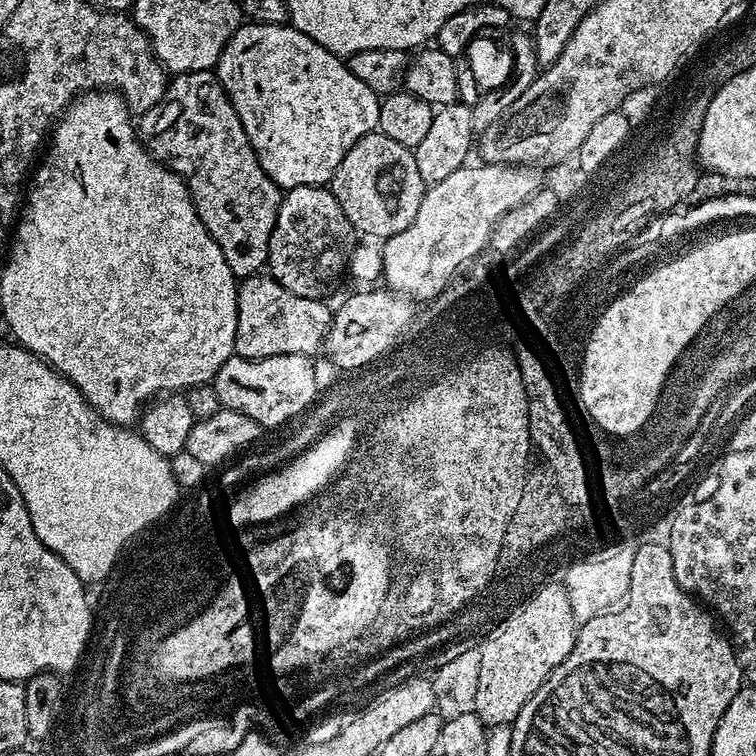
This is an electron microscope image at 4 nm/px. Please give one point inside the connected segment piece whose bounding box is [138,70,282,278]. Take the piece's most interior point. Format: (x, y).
(195, 130)

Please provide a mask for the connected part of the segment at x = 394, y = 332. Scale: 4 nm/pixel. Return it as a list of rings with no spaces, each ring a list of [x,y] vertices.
[[[360,290],[364,292],[356,292],[344,305],[339,309],[335,309],[332,317],[332,326],[328,329],[328,338],[326,341],[326,352],[328,348],[328,356],[337,364],[336,368],[343,370],[347,365],[360,364],[361,361],[371,360],[374,356],[384,354],[384,349],[388,349],[393,341],[397,340],[401,329],[405,328],[409,320],[408,304],[401,300],[397,293],[391,290],[383,290],[384,292],[368,292],[372,290]]]

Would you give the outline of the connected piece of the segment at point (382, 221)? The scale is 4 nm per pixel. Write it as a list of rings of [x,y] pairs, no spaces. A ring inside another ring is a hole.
[[[379,130],[366,134],[361,140],[354,142],[354,146],[350,146],[346,158],[342,158],[338,170],[332,175],[330,187],[338,198],[342,210],[345,211],[346,218],[350,218],[352,227],[357,233],[364,235],[365,232],[368,235],[365,237],[368,238],[376,238],[372,236],[387,238],[394,234],[402,234],[402,230],[406,230],[406,226],[414,222],[426,191],[422,174],[418,174],[415,151],[402,146],[402,142],[394,142],[394,138],[386,138],[386,134],[382,134]]]

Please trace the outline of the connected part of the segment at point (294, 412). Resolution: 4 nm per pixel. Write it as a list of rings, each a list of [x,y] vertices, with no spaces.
[[[286,354],[285,356],[271,356],[265,360],[245,360],[242,356],[233,355],[224,363],[222,370],[218,370],[214,387],[223,407],[234,410],[238,414],[246,414],[246,418],[254,418],[261,429],[276,430],[288,420],[303,416],[318,399],[316,392],[316,368],[311,364],[307,355]]]

